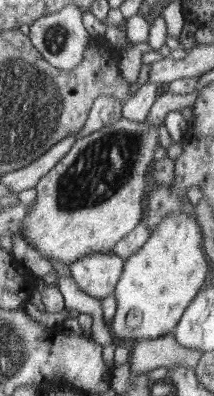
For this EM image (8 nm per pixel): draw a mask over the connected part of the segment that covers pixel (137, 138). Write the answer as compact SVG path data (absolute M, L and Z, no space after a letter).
M121 117L117 122L105 126L100 130L94 131L93 133L79 138L75 141L75 144L71 147L71 150L65 154L63 159L59 160L59 163L47 173L47 175L41 177L39 183L36 185L37 199L35 200L35 206L30 209L25 220L23 220L23 226L21 226L20 234L25 239L29 240L29 243L34 244L34 248L41 253L43 258L51 260L59 260L63 262L65 266L70 266L73 262L77 262L77 259L83 258L86 254L91 254L92 252L110 252L114 249L117 242L129 234L129 232L139 225L144 219L144 208L145 208L145 197L151 187L151 177L150 173L154 165L154 154L155 148L159 144L159 131L158 126L155 125L145 125L144 122L135 122L134 120L129 120L127 118Z

